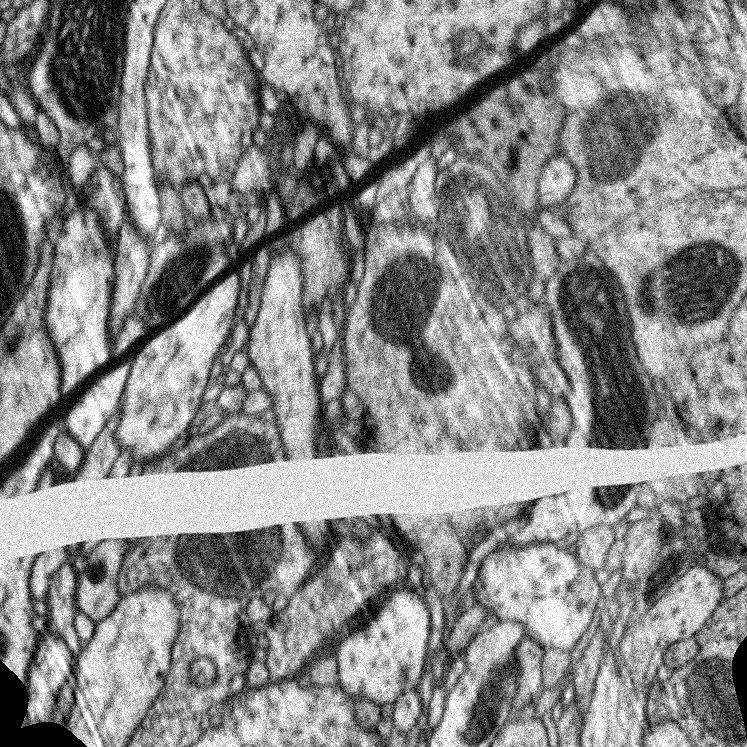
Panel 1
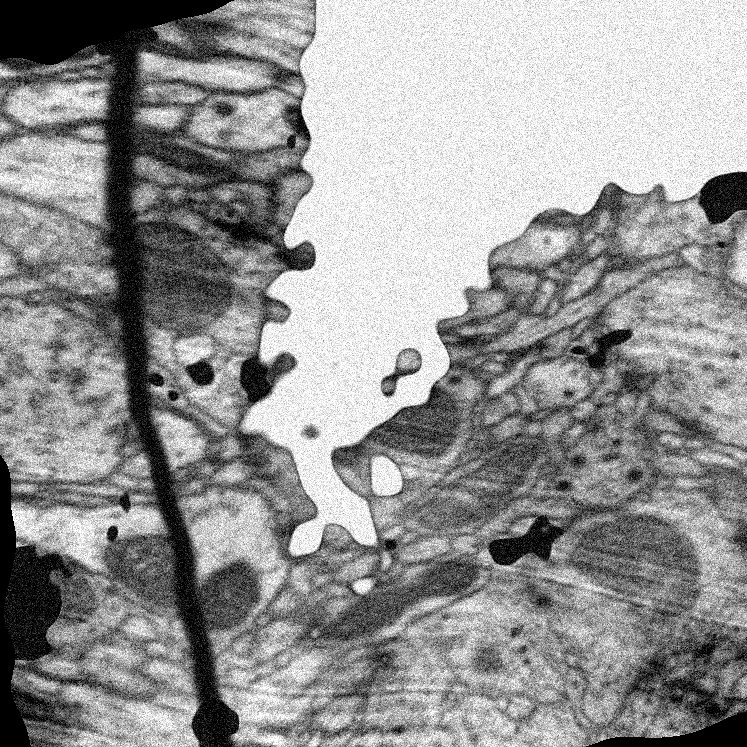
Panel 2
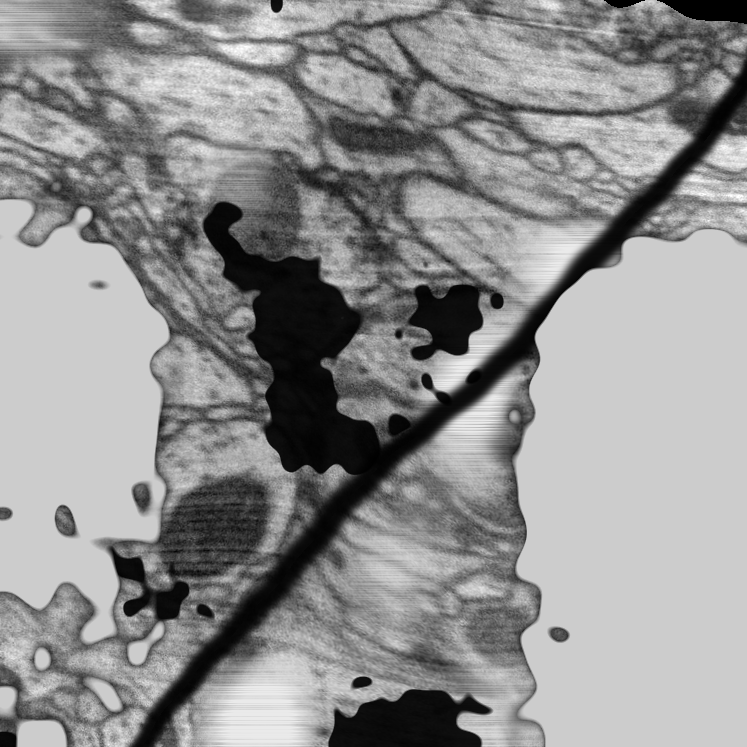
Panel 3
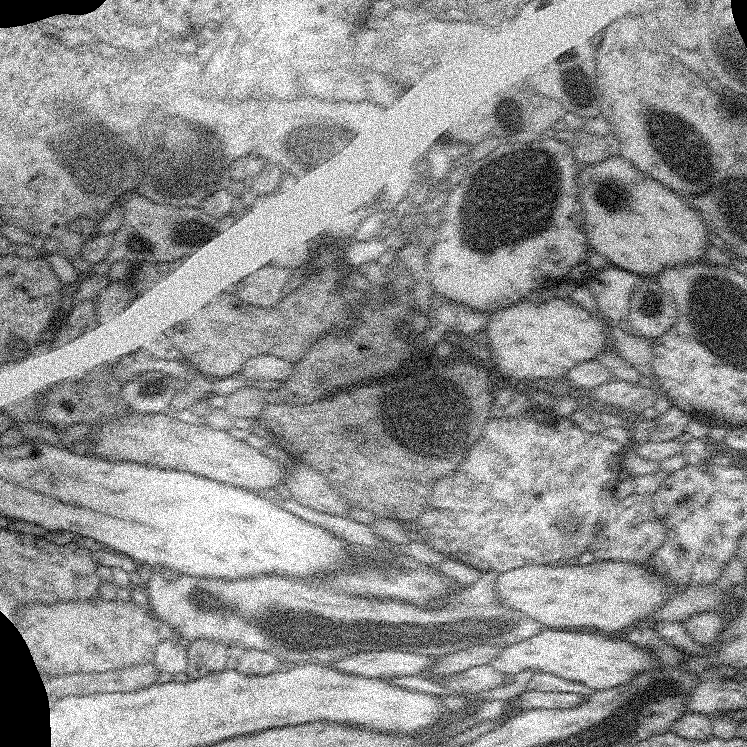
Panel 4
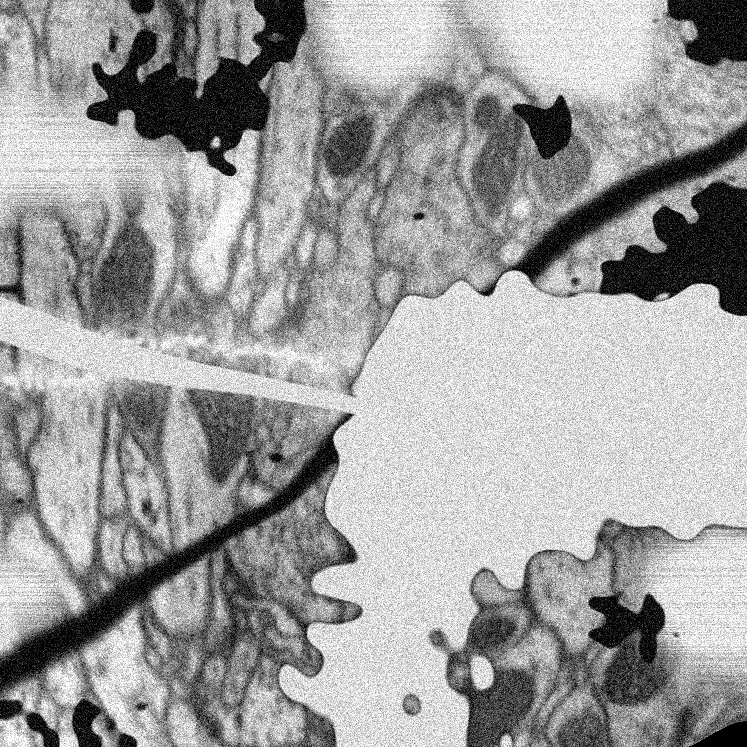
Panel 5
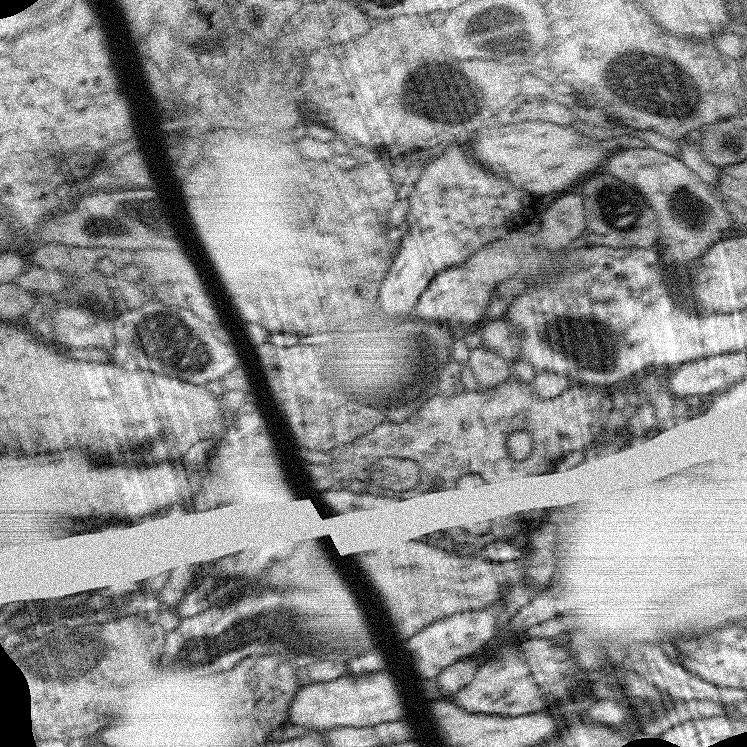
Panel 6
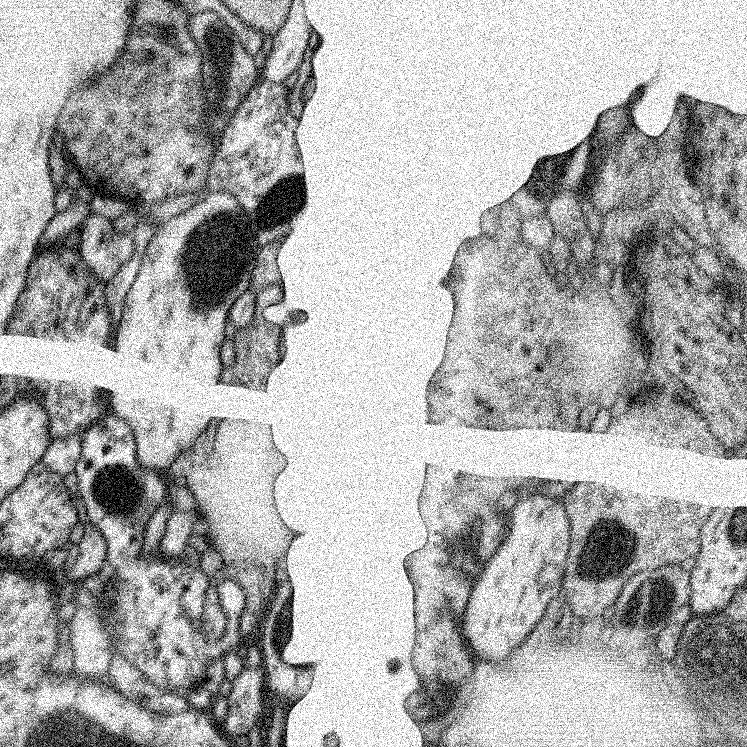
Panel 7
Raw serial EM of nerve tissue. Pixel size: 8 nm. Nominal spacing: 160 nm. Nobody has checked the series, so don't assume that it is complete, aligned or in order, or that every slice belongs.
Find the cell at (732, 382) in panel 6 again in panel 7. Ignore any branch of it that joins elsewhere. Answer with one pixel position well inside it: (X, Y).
(243, 709)

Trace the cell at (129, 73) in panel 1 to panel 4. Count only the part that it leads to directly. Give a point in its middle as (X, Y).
(384, 666)

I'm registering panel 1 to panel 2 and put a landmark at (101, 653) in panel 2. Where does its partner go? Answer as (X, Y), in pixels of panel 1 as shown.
(557, 742)

